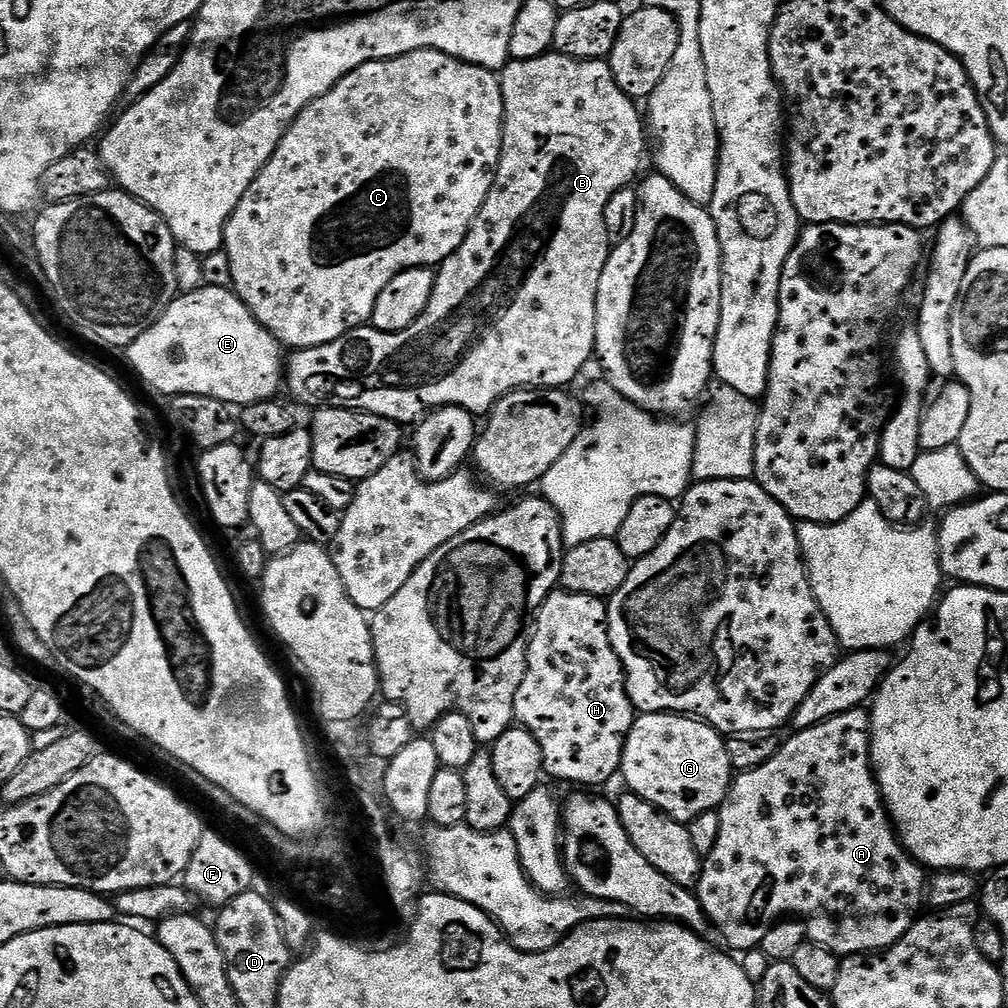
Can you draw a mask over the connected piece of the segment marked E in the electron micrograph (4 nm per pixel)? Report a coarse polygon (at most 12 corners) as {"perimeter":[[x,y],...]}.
{"perimeter":[[231,288],[177,295],[126,349],[164,398],[282,388],[281,344]]}

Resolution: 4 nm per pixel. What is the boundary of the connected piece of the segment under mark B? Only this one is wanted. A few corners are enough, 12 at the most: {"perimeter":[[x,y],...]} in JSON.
{"perimeter":[[509,59],[500,164],[406,330],[293,351],[401,426],[596,351],[646,120],[607,59]]}

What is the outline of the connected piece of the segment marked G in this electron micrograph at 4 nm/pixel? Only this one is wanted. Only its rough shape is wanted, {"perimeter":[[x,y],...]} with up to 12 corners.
{"perimeter":[[645,712],[628,732],[627,791],[687,826],[734,770],[712,725]]}

